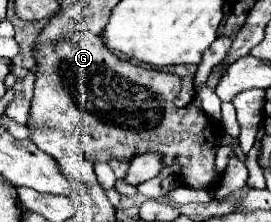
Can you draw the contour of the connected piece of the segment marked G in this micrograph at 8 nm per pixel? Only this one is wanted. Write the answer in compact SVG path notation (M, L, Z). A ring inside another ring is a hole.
M79 31L75 33L71 39L67 41L45 41L45 43L39 43L37 45L37 59L35 59L35 67L33 67L33 73L37 73L35 77L35 95L33 95L33 101L31 101L31 117L29 117L29 125L33 129L59 129L63 131L67 137L75 137L75 139L81 139L83 135L87 135L87 151L85 151L85 157L87 161L91 163L107 163L111 159L117 159L117 161L133 161L133 157L141 155L141 153L149 153L149 151L157 151L161 153L161 159L163 159L163 169L169 169L173 165L179 165L175 175L177 179L181 181L183 187L187 189L217 189L219 183L221 183L221 173L215 169L215 153L217 149L221 147L221 135L223 135L223 129L221 125L213 125L213 121L207 117L205 111L201 109L177 109L173 105L173 101L177 99L177 93L181 91L181 79L173 73L163 73L163 71L155 71L155 69L143 69L143 67L137 67L133 65L131 61L123 61L119 57L115 57L103 43L103 39L99 35L93 35L93 33L85 33L85 31Z

